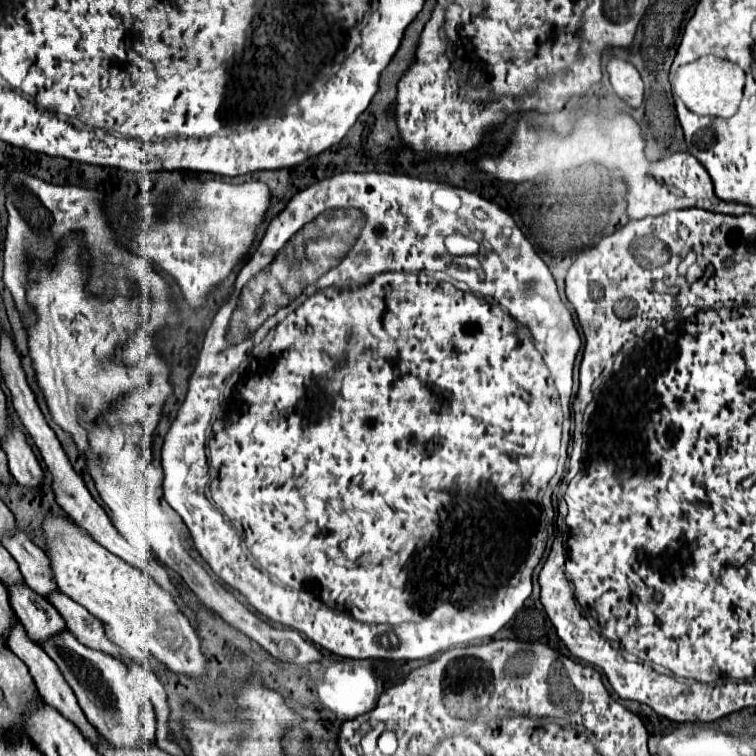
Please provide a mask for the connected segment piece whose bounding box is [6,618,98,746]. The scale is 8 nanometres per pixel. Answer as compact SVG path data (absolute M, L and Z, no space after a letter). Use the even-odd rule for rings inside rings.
M14 618L14 624L12 624L12 628L10 628L10 632L8 632L8 648L28 666L28 670L30 670L30 676L34 678L34 684L36 684L36 688L38 688L38 692L40 692L40 696L48 702L48 704L52 704L56 710L60 710L68 720L72 720L78 728L80 728L80 732L96 746L96 740L98 740L98 734L96 734L96 728L86 720L86 716L84 716L84 712L80 712L80 706L76 704L76 696L72 696L72 688L68 688L68 684L66 684L66 680L60 676L60 670L56 668L56 664L52 664L52 660L50 660L50 656L48 654L44 654L44 650L36 644L36 642L32 642L30 638L28 638L28 634L26 634L26 630L22 628L22 624L20 624L20 620L16 620Z

